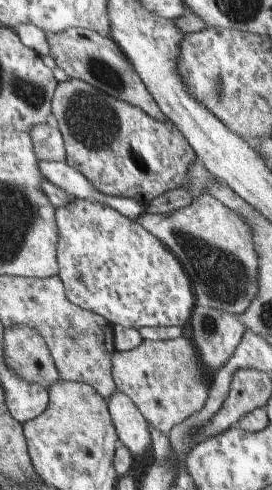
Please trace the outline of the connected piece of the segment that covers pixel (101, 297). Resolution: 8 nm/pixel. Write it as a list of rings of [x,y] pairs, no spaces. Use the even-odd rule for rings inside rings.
[[[74,198],[74,201],[68,207],[54,208],[55,219],[57,224],[57,277],[62,283],[66,298],[74,306],[80,307],[82,310],[90,311],[99,317],[102,317],[110,325],[123,326],[126,328],[141,329],[144,327],[169,327],[177,326],[183,328],[185,323],[189,321],[191,312],[194,307],[194,297],[191,286],[186,273],[175,259],[175,256],[161,243],[155,239],[148,231],[145,231],[136,221],[132,221],[120,215],[110,207],[90,202],[81,198]]]

